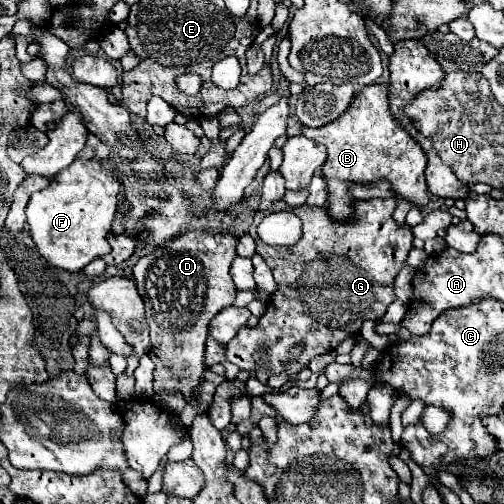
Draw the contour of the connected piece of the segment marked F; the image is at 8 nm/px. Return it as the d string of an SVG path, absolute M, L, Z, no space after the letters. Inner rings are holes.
M77 158L69 168L51 178L45 190L31 196L27 204L27 224L33 242L41 256L69 272L83 270L91 260L107 254L111 246L107 244L107 234L111 230L111 220L119 206L119 180L109 172L103 160Z

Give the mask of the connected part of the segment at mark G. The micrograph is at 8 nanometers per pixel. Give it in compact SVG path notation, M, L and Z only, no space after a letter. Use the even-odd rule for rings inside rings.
M379 198L363 200L363 202L355 204L355 208L359 208L359 220L355 220L355 224L331 224L331 220L327 220L325 208L307 208L307 206L291 208L283 200L277 202L275 206L271 206L273 212L287 210L287 212L293 212L303 222L301 240L295 242L293 246L271 246L271 244L261 242L257 236L253 238L257 242L257 254L263 256L263 260L271 268L275 284L285 298L271 298L267 302L265 314L257 322L257 326L253 326L253 328L243 326L239 330L235 340L231 340L231 344L227 344L227 360L233 362L235 366L239 366L241 370L267 370L271 374L279 374L285 370L291 376L291 374L297 374L303 368L307 368L311 358L335 350L335 346L339 346L345 338L357 334L365 320L379 320L385 314L391 300L395 298L393 280L399 274L399 270L403 268L409 250L413 248L411 228L409 226L399 228L393 220L395 206L397 206L395 200L379 200ZM301 340L305 342L303 354L301 354L299 362L291 362L289 348ZM255 352L261 354L259 364L253 358Z

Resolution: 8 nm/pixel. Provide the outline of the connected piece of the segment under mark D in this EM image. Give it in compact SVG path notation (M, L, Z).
M187 230L179 234L173 240L167 240L163 248L155 248L151 254L141 256L137 264L133 266L133 280L137 284L139 296L145 304L145 320L151 330L151 348L149 356L155 362L153 370L153 384L155 392L171 392L179 390L189 400L191 392L199 388L201 376L207 372L205 368L205 340L207 340L207 324L213 320L215 314L219 314L223 308L231 306L231 300L235 300L237 288L229 276L229 268L235 252L235 238L229 234L223 234L219 230Z

